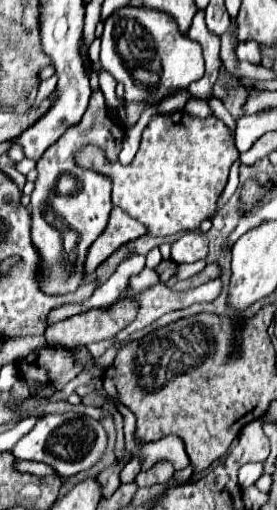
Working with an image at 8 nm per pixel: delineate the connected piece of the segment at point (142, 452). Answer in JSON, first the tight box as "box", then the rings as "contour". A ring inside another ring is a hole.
{"box":[118,403,188,471],"contour":[[[120,403],[118,411],[124,415],[124,435],[126,435],[126,449],[132,453],[132,457],[141,459],[142,470],[148,470],[162,459],[170,461],[174,465],[176,471],[182,470],[188,466],[188,455],[184,449],[184,443],[180,437],[176,435],[168,435],[160,441],[156,441],[158,445],[150,445],[150,443],[140,443],[136,437],[136,421],[134,415]]]}

